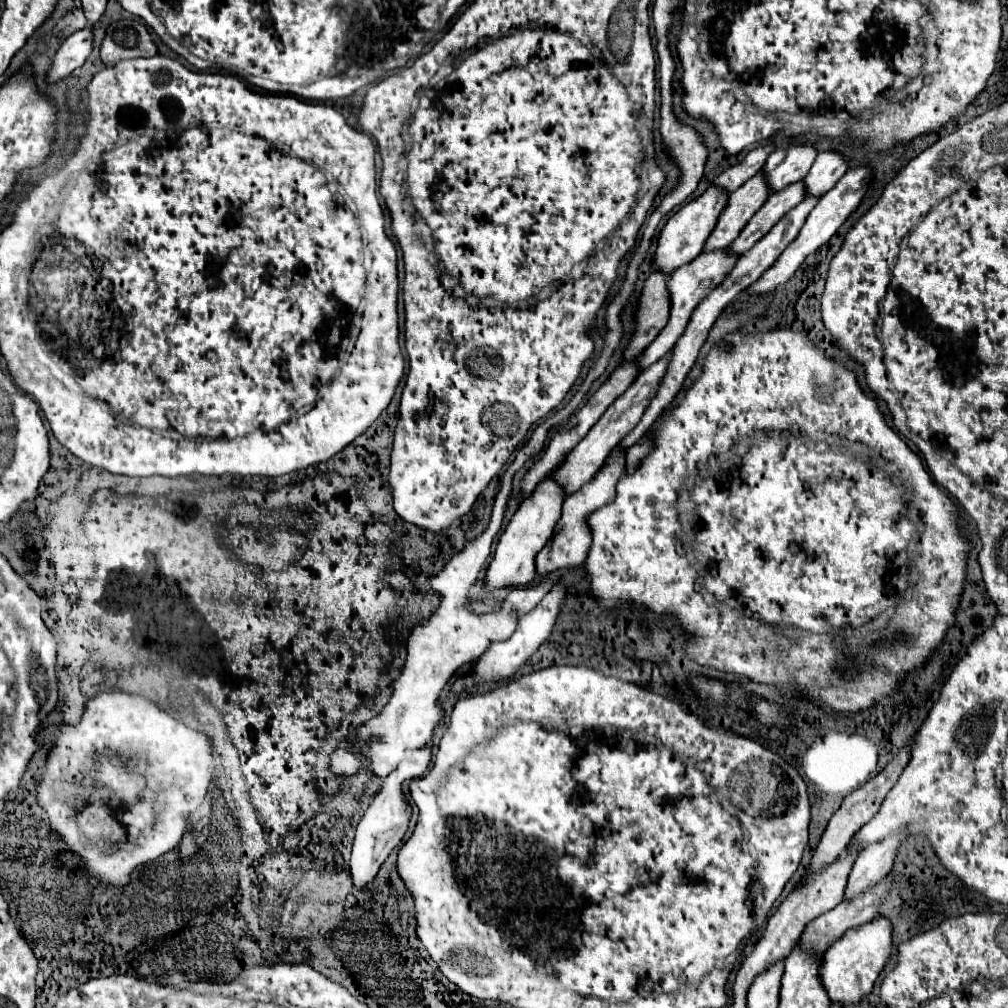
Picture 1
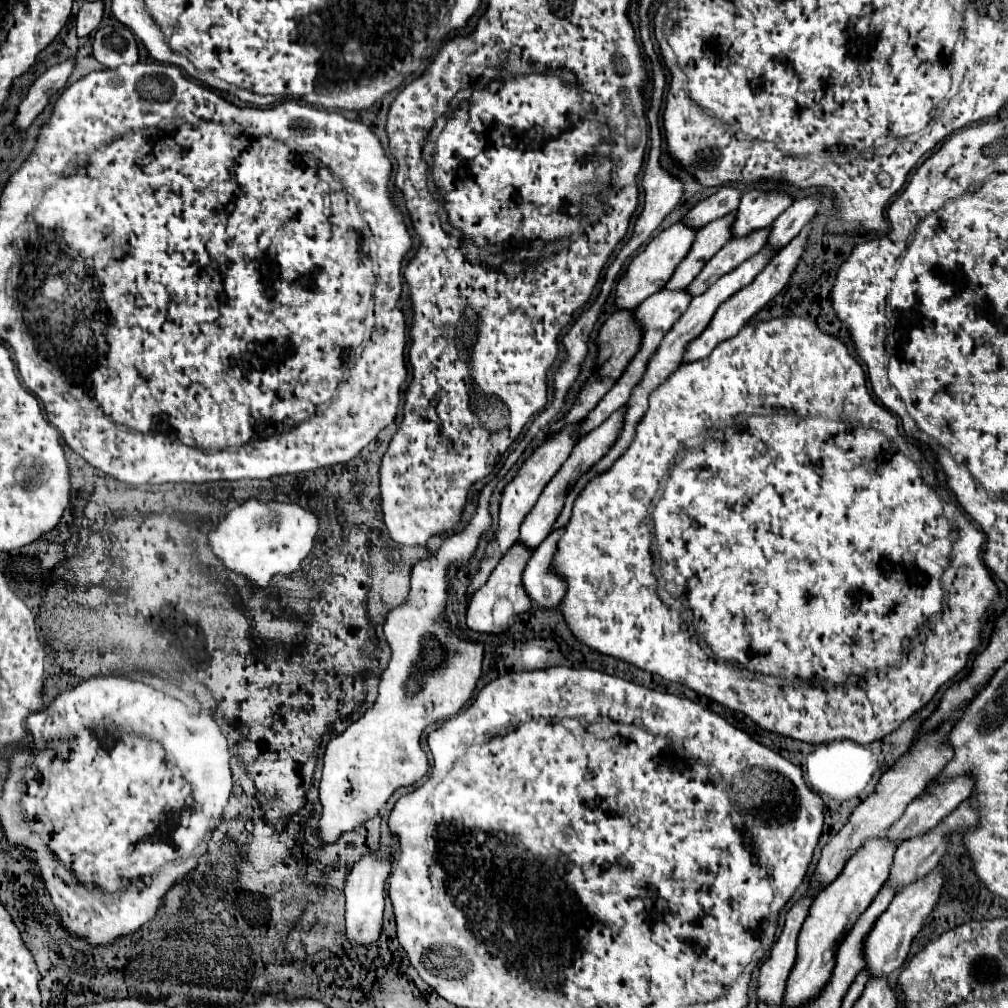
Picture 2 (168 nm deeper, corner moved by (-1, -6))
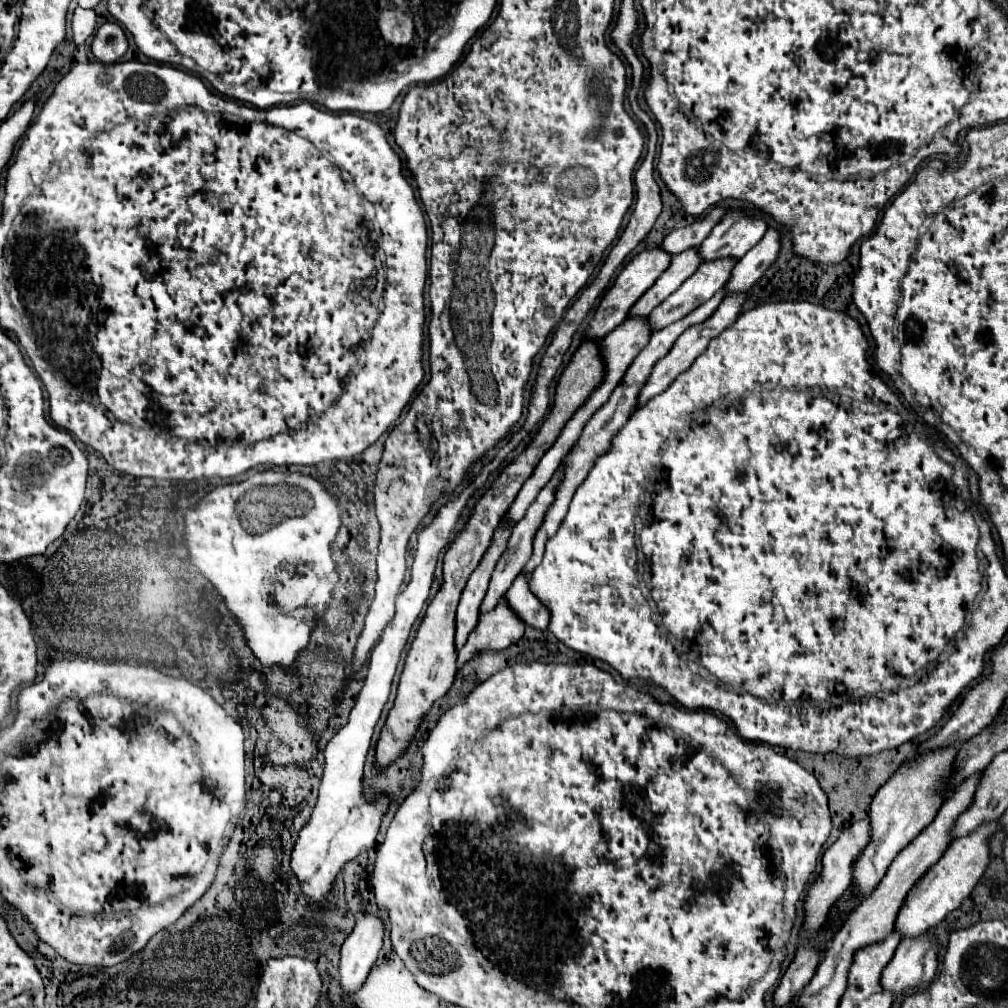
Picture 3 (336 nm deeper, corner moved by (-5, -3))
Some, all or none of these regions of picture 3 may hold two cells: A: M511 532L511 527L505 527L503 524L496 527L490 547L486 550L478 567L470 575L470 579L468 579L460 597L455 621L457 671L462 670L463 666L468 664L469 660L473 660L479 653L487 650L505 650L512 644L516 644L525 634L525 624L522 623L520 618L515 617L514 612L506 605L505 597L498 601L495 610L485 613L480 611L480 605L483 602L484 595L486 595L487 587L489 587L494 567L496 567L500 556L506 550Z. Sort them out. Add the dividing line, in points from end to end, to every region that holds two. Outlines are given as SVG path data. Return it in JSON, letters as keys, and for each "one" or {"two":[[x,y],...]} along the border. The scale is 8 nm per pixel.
{"A":{"two":[[481,613],[477,624],[463,646],[457,651]]}}

